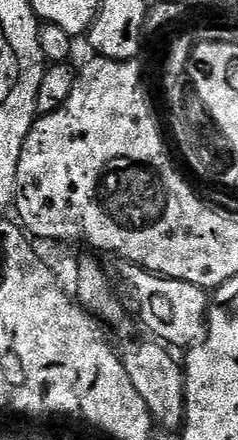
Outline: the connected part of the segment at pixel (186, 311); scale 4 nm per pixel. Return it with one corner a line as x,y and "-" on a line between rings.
126,262
121,266
122,280
130,287
130,292
134,295
134,304
138,307
138,316
142,319
143,326
154,335
151,337
157,338
163,345
183,350
197,345
205,337
208,315
207,289
192,286
192,282
155,276
139,264

